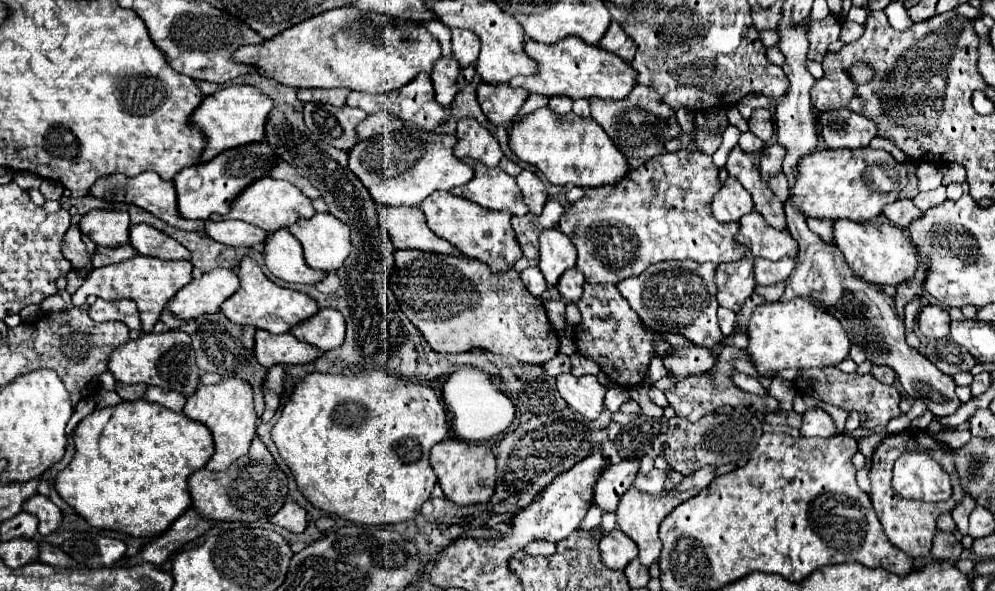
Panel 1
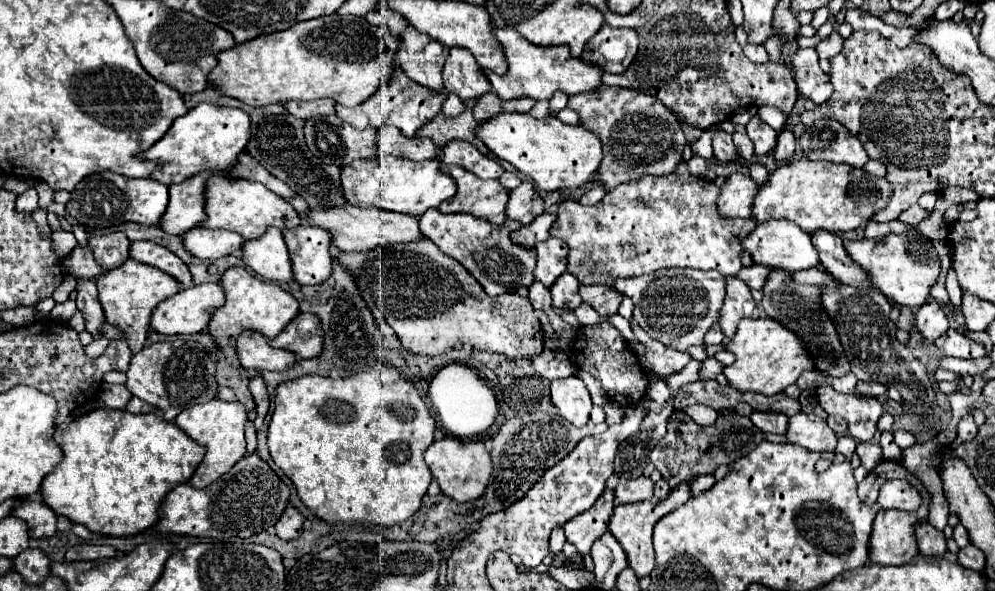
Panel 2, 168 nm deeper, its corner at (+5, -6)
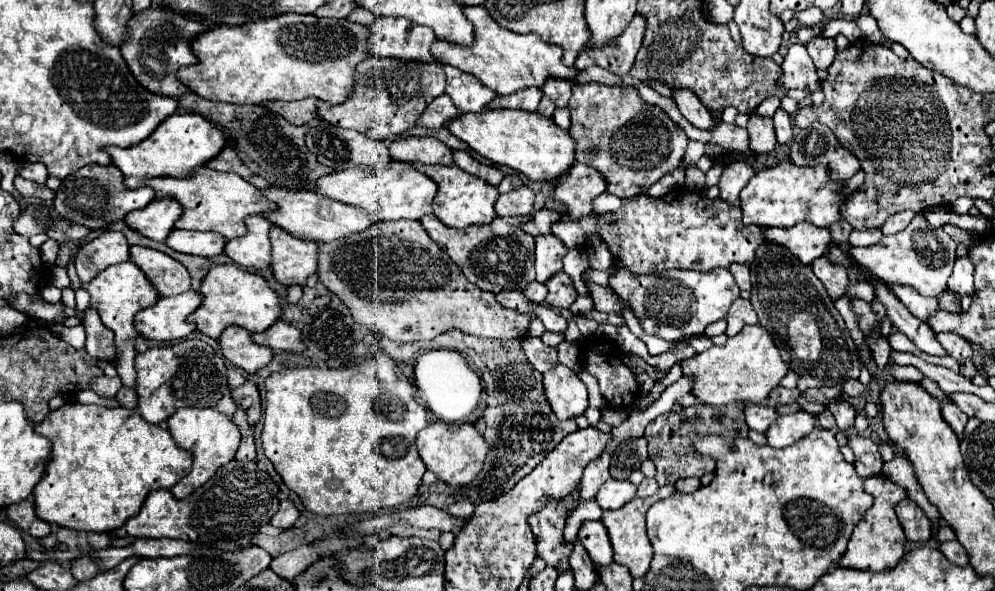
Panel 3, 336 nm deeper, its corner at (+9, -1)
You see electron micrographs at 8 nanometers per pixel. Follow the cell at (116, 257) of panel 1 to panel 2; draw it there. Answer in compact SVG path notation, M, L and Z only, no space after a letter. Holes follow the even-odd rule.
M76 245L74 251L70 253L70 257L64 261L68 275L72 277L82 277L82 279L96 279L98 275L102 275L102 269L96 265L90 245Z

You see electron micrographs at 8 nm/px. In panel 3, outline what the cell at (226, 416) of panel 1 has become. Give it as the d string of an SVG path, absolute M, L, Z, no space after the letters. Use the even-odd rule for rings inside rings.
M178 408L168 420L168 428L170 428L170 434L176 438L178 446L182 446L194 454L194 464L192 464L190 474L184 476L172 488L176 498L188 496L192 490L200 488L208 478L212 478L212 474L220 466L234 460L234 454L240 444L240 430L234 424L234 420L214 408Z

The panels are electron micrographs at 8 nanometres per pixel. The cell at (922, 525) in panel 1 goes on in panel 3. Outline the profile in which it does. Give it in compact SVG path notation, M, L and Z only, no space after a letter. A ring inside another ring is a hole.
M876 474L876 476L866 478L864 490L874 496L874 506L864 514L864 518L854 528L852 538L848 542L848 550L842 556L840 566L856 568L856 570L872 570L872 572L894 568L900 562L900 558L904 556L904 544L906 544L906 536L904 536L904 530L898 522L898 518L896 518L894 508L900 500L906 500L908 494L902 486L898 486L896 482L892 482L884 474Z

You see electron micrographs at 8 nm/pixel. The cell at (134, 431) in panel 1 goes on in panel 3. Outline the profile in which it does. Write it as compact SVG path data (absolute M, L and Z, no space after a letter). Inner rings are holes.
M66 404L58 410L52 410L38 426L38 434L44 434L52 442L52 458L42 480L34 488L34 504L38 496L36 514L58 526L76 528L84 532L112 532L126 524L128 518L136 516L152 490L172 488L182 480L192 468L192 452L180 448L170 430L146 422L136 410L122 406L84 406L84 404Z

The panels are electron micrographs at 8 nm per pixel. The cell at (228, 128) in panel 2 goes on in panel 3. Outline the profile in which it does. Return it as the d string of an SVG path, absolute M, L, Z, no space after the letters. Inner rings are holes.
M172 114L168 120L164 120L152 136L142 140L136 146L130 148L106 148L106 152L112 156L114 166L118 166L126 178L126 186L140 188L148 178L160 178L160 176L174 176L184 178L194 174L198 168L202 168L208 160L218 156L218 152L226 146L226 138L220 128L216 128L210 120L198 114Z

